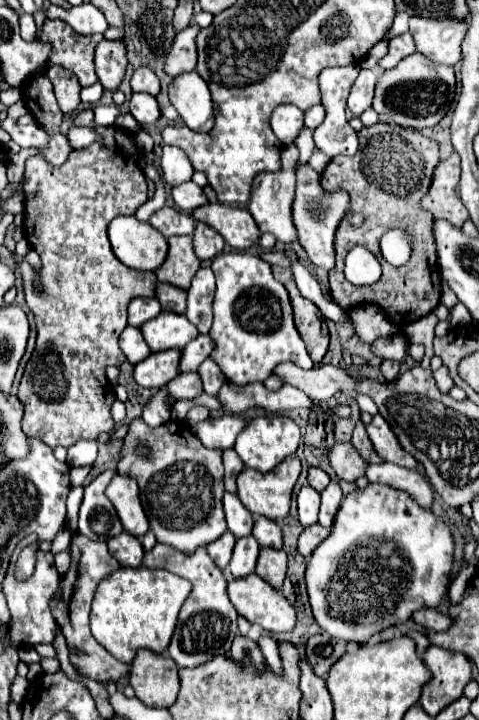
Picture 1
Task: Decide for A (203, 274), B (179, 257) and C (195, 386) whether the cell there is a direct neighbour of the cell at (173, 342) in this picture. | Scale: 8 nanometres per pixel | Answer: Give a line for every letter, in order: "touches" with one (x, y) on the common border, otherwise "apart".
A: touches (192, 323)
B: apart
C: apart

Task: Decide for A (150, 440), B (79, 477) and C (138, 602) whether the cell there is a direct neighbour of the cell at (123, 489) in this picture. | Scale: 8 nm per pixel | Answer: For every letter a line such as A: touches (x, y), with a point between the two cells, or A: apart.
A: touches (138, 495)
B: apart
C: touches (132, 534)

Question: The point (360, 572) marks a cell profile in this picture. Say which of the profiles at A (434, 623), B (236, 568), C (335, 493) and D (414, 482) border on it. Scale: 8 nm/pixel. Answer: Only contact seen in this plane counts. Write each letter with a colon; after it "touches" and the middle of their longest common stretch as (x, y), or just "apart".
A: touches (422, 608)
B: apart
C: touches (336, 514)
D: touches (403, 492)

